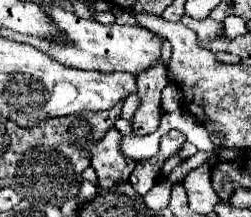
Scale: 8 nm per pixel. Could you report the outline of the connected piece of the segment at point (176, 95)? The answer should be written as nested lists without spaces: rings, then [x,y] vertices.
[[[164,88],[162,90],[162,100],[160,100],[160,104],[162,104],[162,110],[164,112],[174,112],[174,110],[178,110],[180,108],[180,98],[182,98],[182,94],[178,92],[178,88]]]

